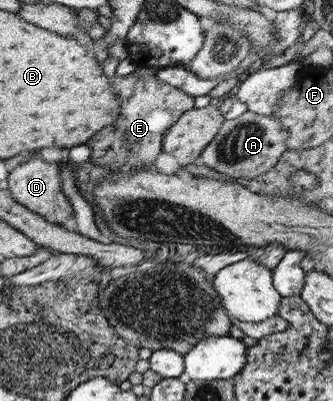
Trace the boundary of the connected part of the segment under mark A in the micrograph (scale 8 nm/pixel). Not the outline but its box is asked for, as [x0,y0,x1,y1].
[199,110,287,179]

